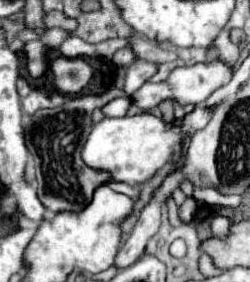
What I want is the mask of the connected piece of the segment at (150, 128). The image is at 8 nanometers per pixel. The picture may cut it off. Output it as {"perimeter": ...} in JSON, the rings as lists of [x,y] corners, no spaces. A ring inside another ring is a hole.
{"perimeter":[[[195,107],[183,119],[175,119],[173,123],[167,123],[163,117],[157,117],[149,111],[125,117],[105,117],[101,123],[93,125],[93,131],[87,137],[81,155],[85,165],[93,169],[105,169],[117,181],[129,185],[143,185],[145,181],[155,177],[165,163],[181,157],[185,139],[193,137],[199,129],[203,129],[209,123],[211,115],[213,107]]]}

